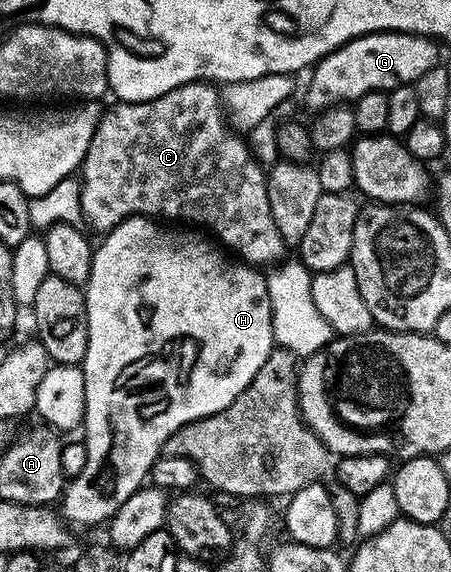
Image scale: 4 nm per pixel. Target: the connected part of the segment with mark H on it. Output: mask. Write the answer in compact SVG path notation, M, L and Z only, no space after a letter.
M133 215L131 219L120 221L120 225L116 225L111 231L105 232L101 236L102 244L99 247L97 244L93 248L94 260L90 270L90 279L84 284L86 312L88 313L88 353L80 366L51 366L44 381L40 381L40 385L36 389L34 411L42 418L39 420L43 424L49 425L59 432L70 431L73 427L80 426L82 418L86 415L84 442L88 461L84 464L83 471L65 484L64 491L67 496L78 495L81 491L130 493L141 488L147 482L154 463L163 454L168 437L172 437L172 433L176 433L184 425L220 413L220 409L232 405L232 401L236 401L236 397L240 397L240 393L244 393L244 389L250 384L252 377L256 377L256 373L260 373L260 365L264 365L264 361L268 361L271 351L275 350L273 321L270 316L269 295L266 288L267 276L251 264L231 257L221 246L211 242L205 234L194 229L173 231L170 227L173 226L163 225L144 215Z

